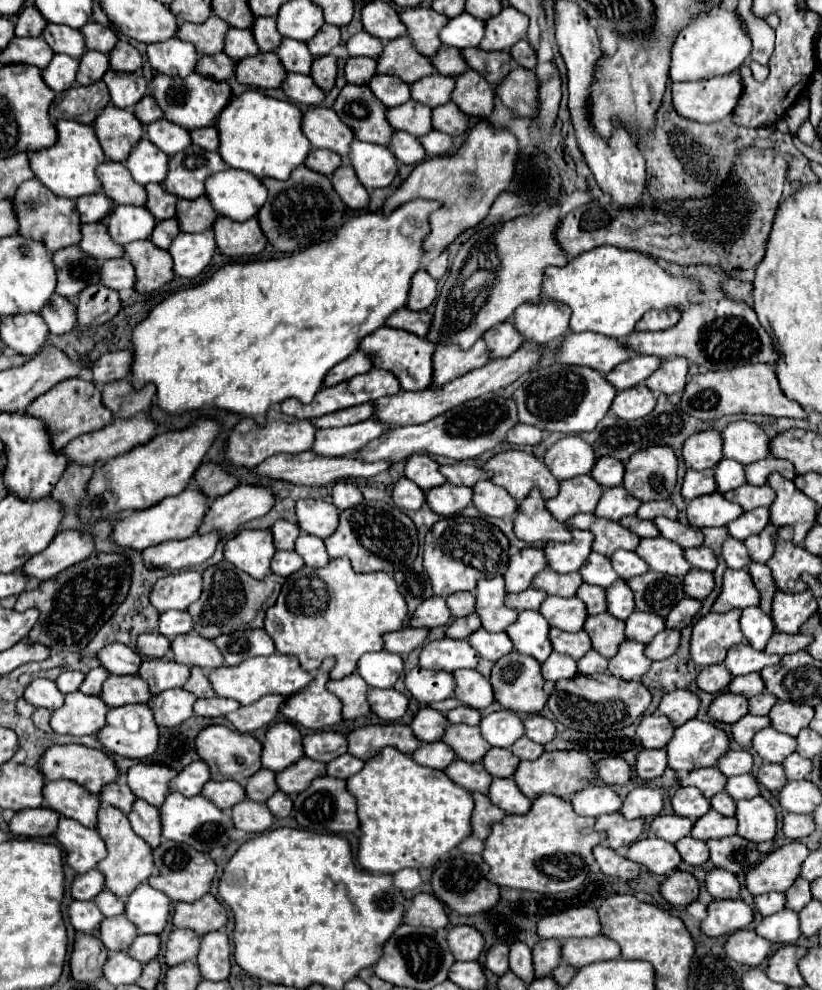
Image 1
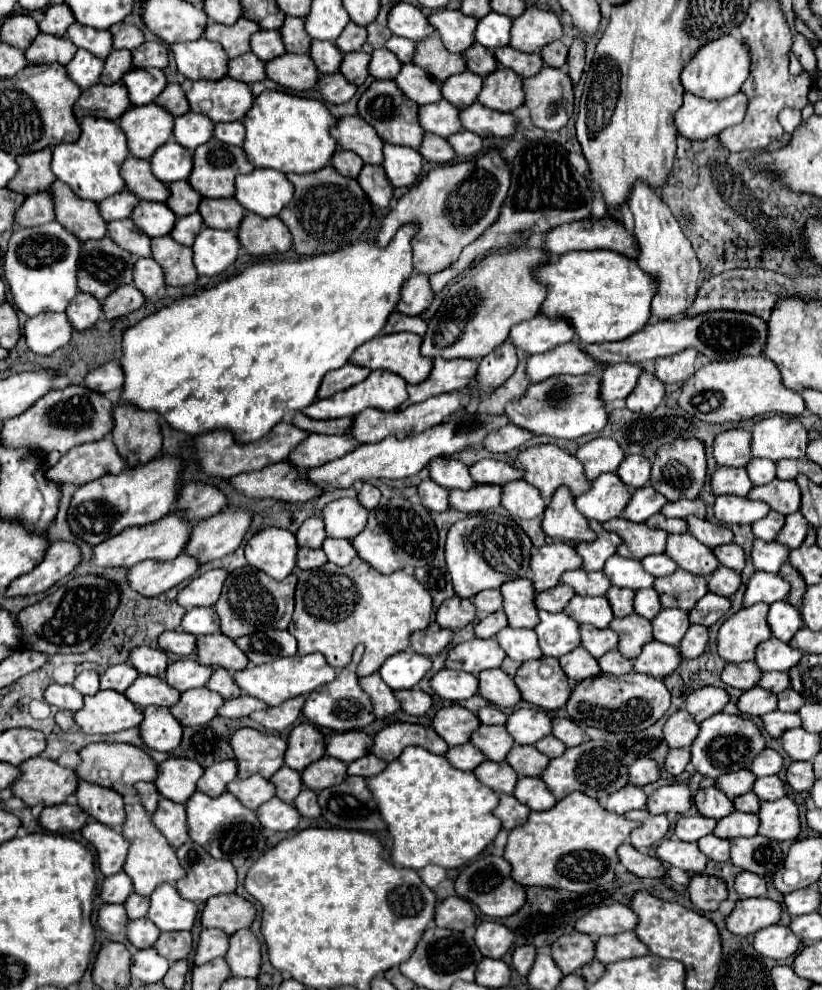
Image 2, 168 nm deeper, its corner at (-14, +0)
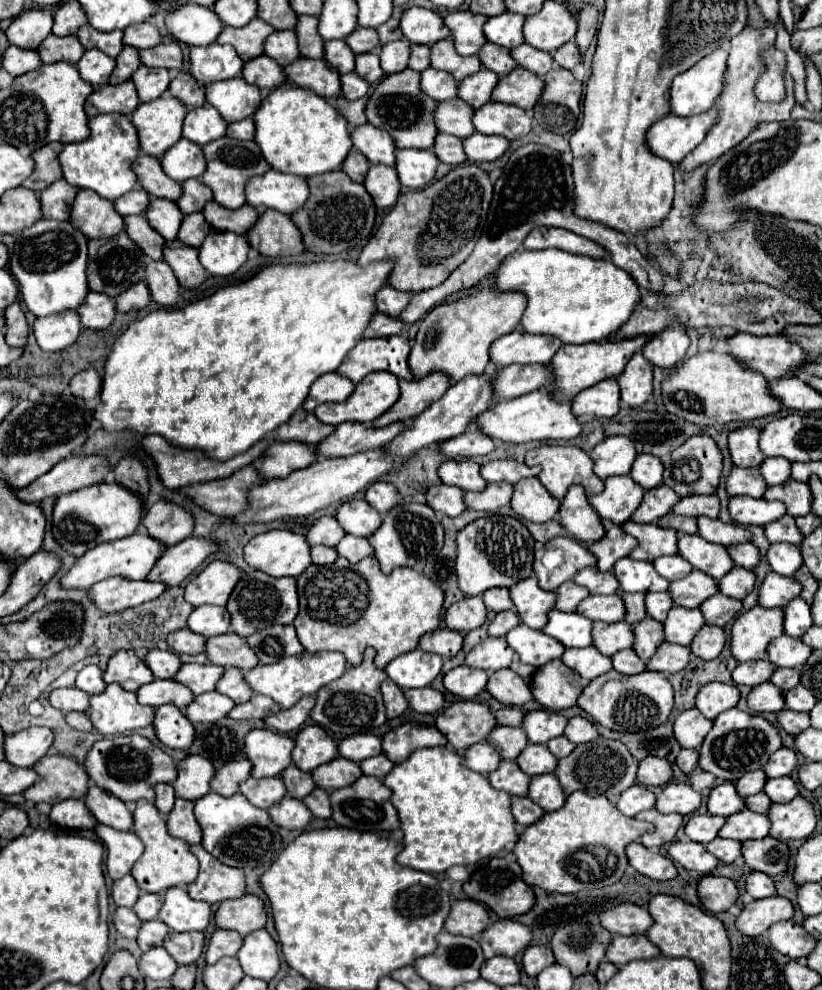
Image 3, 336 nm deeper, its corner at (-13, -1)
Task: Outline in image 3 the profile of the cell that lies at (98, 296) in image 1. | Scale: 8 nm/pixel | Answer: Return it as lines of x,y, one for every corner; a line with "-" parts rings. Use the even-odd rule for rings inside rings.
144,281
136,283
134,287
126,289
122,295
118,295
116,299
116,311
124,313
124,311
132,311
132,309
144,309
150,301
150,291
146,287

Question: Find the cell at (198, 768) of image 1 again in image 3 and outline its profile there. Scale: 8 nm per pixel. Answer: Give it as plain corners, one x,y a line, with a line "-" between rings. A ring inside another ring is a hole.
230,761
226,767
220,767
210,781
210,789
222,797
232,797
238,793
238,783
246,781
250,777
250,761

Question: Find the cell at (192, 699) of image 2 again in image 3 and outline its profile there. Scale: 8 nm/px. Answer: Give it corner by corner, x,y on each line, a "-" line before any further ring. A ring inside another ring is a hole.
210,691
210,693
196,695
194,703
190,703
190,707
186,707
184,715
192,723
216,723
218,719
224,719
234,705
236,703
230,697

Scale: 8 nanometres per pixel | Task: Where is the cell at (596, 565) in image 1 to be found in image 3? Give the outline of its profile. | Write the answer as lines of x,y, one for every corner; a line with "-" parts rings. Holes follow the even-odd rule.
624,557
614,565
614,575
620,583
620,589
648,589
640,593
668,589
668,581
656,573
652,563
646,561
634,561
630,557

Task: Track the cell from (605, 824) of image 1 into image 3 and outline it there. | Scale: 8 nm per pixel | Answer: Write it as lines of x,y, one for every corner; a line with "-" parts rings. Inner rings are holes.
648,809
648,811
642,811
636,815
638,821
648,821
652,823
656,829
654,833
646,833
640,837
640,843
644,847
660,847
664,843
670,843
678,831
678,827
682,825
682,815
678,813
658,813
656,809

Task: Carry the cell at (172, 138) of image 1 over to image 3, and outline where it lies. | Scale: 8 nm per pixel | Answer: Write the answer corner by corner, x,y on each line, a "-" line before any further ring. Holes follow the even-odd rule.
204,105
204,107
188,111
184,119
184,127
182,127
182,137
202,147
210,141
216,141
218,137
224,137
226,125
228,123
218,115
214,107

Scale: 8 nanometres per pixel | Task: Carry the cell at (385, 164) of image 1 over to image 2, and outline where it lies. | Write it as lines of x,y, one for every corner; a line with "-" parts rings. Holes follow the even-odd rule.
385,144
383,168
393,186
411,186
423,168
423,156
407,146

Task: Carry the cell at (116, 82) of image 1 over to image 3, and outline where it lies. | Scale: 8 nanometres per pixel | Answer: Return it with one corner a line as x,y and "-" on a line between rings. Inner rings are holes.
138,67
132,75
132,81
136,85
140,101
154,101
168,89
168,69
150,69
150,67

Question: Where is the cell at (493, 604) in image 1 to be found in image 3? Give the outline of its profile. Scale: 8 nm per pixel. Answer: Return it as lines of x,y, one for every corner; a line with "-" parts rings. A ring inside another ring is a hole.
530,575
522,583
516,583
514,587
510,587
510,597
520,617
520,623
532,629
542,629
546,625
548,611
554,607
556,593
542,591
538,587
536,575

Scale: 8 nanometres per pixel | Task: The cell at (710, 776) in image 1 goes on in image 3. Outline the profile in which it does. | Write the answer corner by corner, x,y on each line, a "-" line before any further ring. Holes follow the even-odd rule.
754,771
754,773
746,773
742,779
736,781
736,791
738,795
742,797
748,797
748,795
754,795
754,793
760,793
764,789
764,783
766,783
766,775
764,771

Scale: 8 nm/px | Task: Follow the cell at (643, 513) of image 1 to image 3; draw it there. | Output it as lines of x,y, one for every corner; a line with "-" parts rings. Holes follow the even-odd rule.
702,495
702,497
682,497
672,513
674,515
686,515
686,517
698,517
698,515
706,515
706,517
718,517
718,499
716,495

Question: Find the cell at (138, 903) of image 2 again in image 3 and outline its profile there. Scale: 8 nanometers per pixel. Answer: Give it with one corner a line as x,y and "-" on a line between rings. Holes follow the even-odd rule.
140,893
138,903
132,909
142,921
146,921
146,917
156,917
160,907
162,907
162,895
160,893
156,893
156,895
154,893

